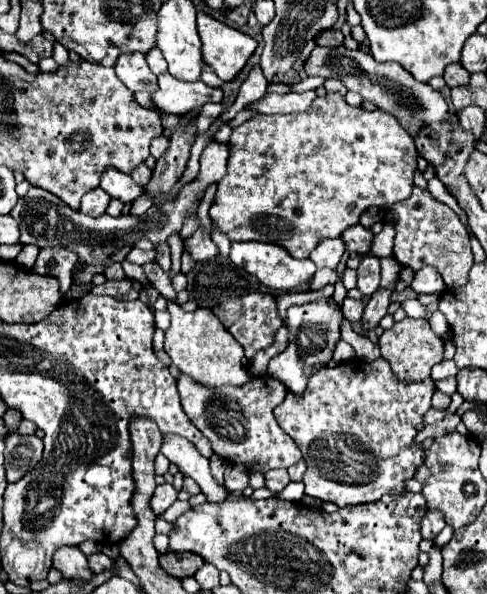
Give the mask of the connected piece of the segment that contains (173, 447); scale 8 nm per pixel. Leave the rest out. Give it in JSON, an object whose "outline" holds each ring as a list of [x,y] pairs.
{"outline":[[[163,434],[161,452],[173,464],[177,464],[185,476],[193,478],[201,486],[201,492],[207,496],[209,502],[225,500],[225,496],[229,492],[213,480],[213,476],[209,472],[209,460],[205,456],[201,456],[189,440],[185,440],[183,436],[175,436],[175,434]]]}

